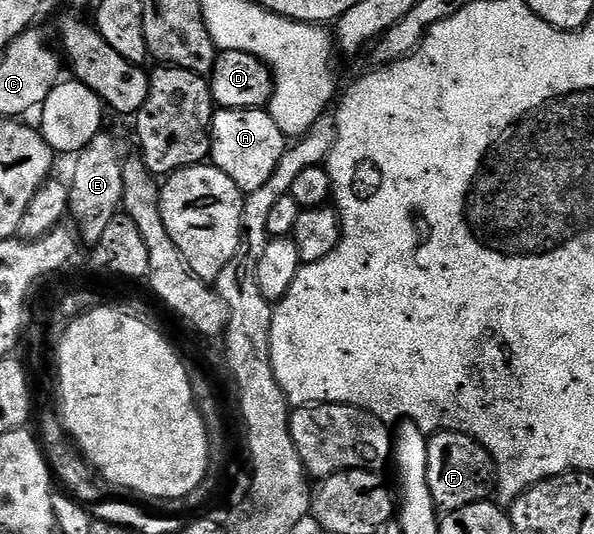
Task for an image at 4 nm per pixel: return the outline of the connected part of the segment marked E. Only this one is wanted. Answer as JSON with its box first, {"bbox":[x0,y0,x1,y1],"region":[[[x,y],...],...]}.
{"bbox":[69,132,123,247],"region":[[[102,132],[76,155],[73,166],[73,182],[69,187],[69,214],[77,221],[76,233],[80,241],[96,247],[100,243],[107,223],[122,209],[123,200],[123,153],[121,146],[108,132]]]}

